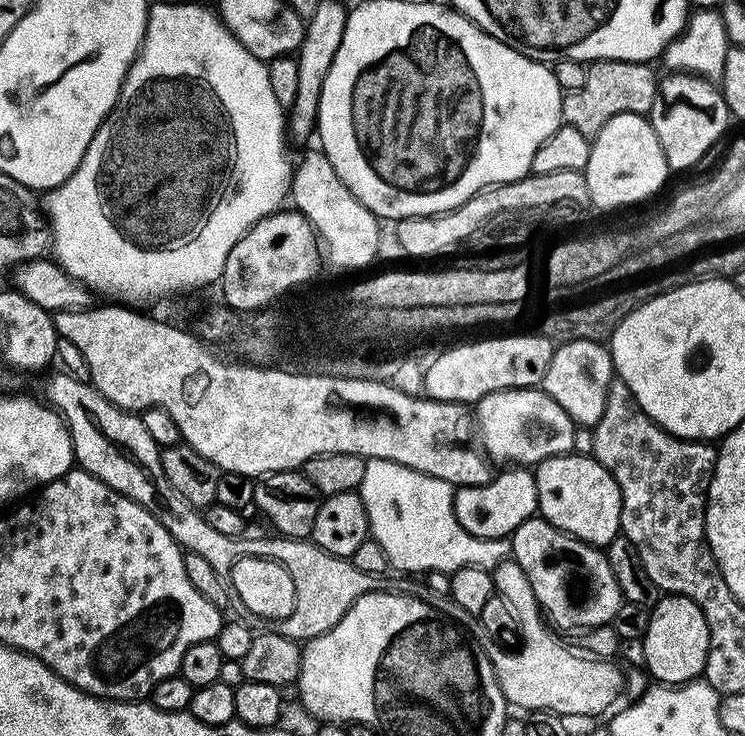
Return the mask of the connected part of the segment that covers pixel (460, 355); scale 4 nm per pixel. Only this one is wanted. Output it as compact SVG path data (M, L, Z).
M539 334L500 336L497 340L464 344L461 348L452 348L442 353L432 365L427 365L423 391L427 399L438 400L442 404L472 406L495 392L518 388L535 389L548 371L553 351L553 341Z

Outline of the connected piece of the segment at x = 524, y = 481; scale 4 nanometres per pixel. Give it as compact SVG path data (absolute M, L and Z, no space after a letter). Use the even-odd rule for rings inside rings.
M512 466L509 472L497 475L481 488L462 488L456 492L456 517L474 538L479 540L508 540L522 525L530 522L540 511L536 473L528 466Z

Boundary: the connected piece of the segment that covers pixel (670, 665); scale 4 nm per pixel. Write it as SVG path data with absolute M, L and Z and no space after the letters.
M665 595L655 608L651 609L652 621L643 638L644 660L648 663L648 672L660 686L683 686L699 681L707 673L708 659L712 649L712 631L706 622L706 614L690 598Z

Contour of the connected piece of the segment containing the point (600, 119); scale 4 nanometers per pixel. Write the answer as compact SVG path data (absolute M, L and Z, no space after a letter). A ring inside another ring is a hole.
M621 60L595 61L587 69L589 72L584 76L584 85L577 92L569 91L565 95L564 124L589 138L595 138L607 124L622 114L647 117L660 92L660 80L652 68L655 67Z

